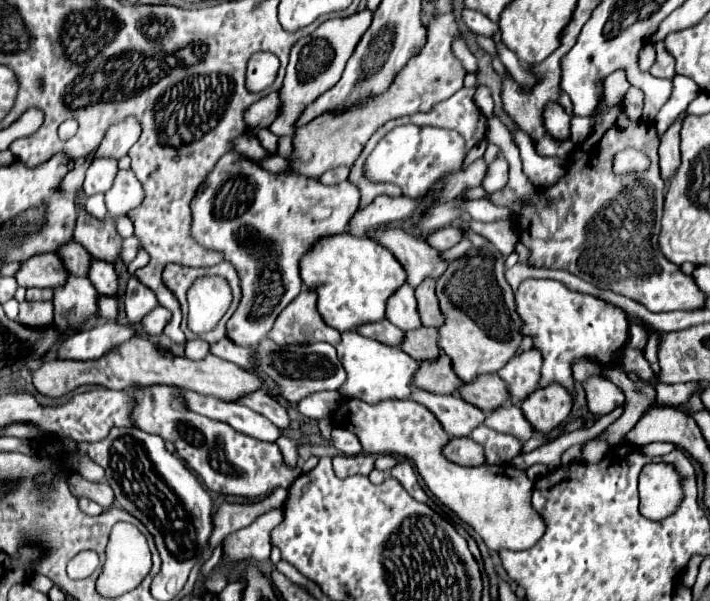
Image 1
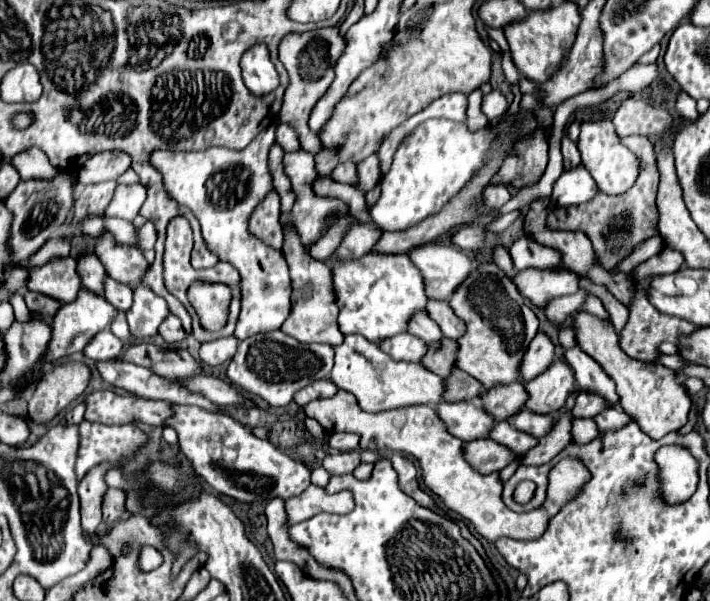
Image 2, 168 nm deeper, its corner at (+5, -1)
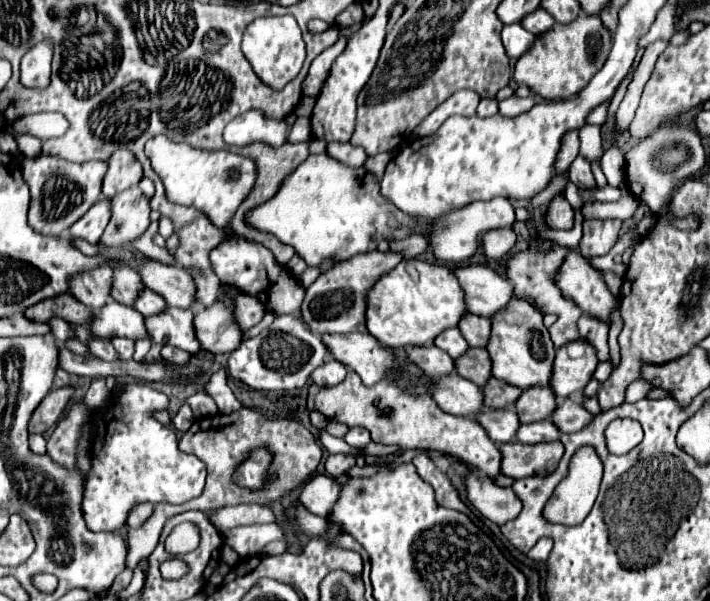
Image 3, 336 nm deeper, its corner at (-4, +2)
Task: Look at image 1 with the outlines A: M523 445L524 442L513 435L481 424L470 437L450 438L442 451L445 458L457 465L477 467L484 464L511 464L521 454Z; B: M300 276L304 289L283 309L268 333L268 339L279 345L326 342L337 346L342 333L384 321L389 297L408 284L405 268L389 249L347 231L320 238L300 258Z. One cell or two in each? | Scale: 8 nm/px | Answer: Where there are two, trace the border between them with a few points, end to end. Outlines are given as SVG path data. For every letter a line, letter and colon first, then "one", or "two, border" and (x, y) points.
A: two, border (470, 437), (483, 448), (486, 463)
B: two, border (304, 288), (306, 287), (315, 293), (315, 307), (319, 315), (341, 334)

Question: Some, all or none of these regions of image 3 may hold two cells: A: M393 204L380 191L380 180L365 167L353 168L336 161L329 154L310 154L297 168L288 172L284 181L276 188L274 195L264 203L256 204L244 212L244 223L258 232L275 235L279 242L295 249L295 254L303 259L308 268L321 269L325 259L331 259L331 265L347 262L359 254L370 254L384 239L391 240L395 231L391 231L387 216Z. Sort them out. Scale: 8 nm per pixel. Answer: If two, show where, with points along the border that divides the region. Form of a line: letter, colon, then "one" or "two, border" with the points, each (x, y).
A: one

